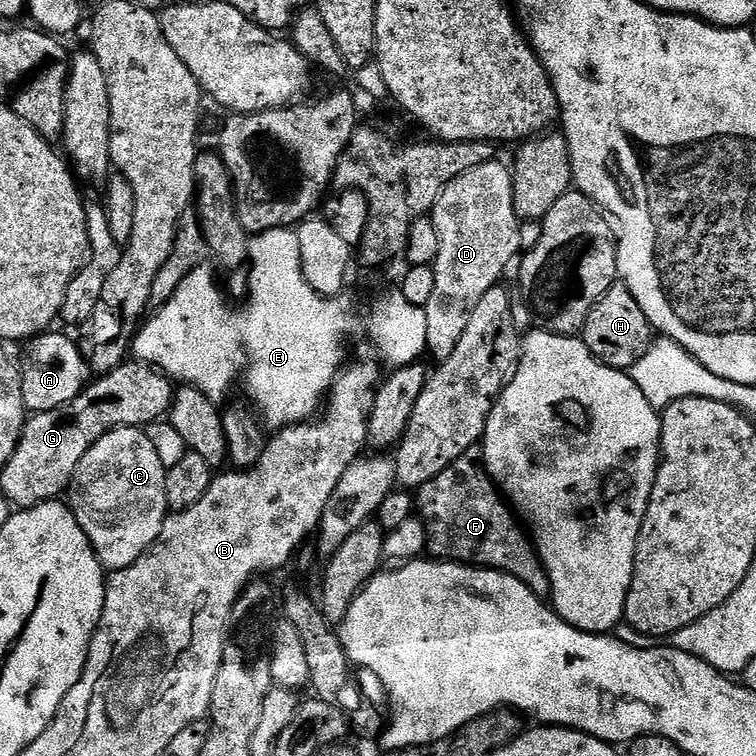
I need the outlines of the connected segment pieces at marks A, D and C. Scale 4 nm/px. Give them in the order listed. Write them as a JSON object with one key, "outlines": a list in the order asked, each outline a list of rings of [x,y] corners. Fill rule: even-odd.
{"outlines":[[[[49,330],[32,337],[25,343],[20,360],[18,358],[22,400],[25,409],[32,414],[58,409],[68,404],[84,390],[90,376],[90,369],[77,341],[56,331]]],[[[500,163],[474,166],[474,170],[466,170],[466,174],[458,174],[458,178],[454,178],[444,187],[430,213],[434,233],[434,259],[430,267],[434,276],[434,286],[423,309],[426,314],[426,342],[428,343],[426,352],[429,357],[436,356],[437,361],[450,358],[450,354],[454,354],[454,346],[458,346],[462,334],[466,334],[466,322],[470,322],[470,314],[474,306],[478,306],[482,294],[486,294],[503,281],[500,279],[503,278],[508,263],[512,259],[515,261],[521,251],[522,221],[513,206],[512,173],[507,163]]],[[[119,428],[103,436],[98,443],[90,446],[86,458],[78,462],[78,470],[72,475],[72,484],[67,490],[66,500],[70,505],[74,518],[78,518],[78,526],[92,543],[105,569],[115,570],[125,568],[138,558],[150,545],[156,541],[162,530],[164,521],[170,515],[168,499],[166,498],[166,478],[168,469],[164,468],[158,458],[158,450],[144,430],[138,428]]]]}

